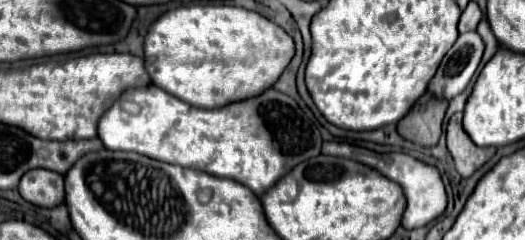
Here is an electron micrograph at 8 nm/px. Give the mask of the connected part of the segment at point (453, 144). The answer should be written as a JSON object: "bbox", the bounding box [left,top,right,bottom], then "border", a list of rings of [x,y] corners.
{"bbox":[448,114,496,178],"border":[[[454,114],[448,122],[448,150],[454,160],[456,172],[462,178],[470,178],[480,166],[484,166],[496,152],[496,148],[478,148],[466,136],[462,128],[462,114]]]}

